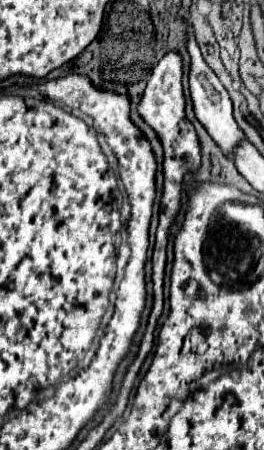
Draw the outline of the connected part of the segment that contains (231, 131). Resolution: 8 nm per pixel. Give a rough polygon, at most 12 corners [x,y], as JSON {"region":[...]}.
{"region":[[192,30],[190,96],[226,156],[246,140],[232,100],[204,62]]}

